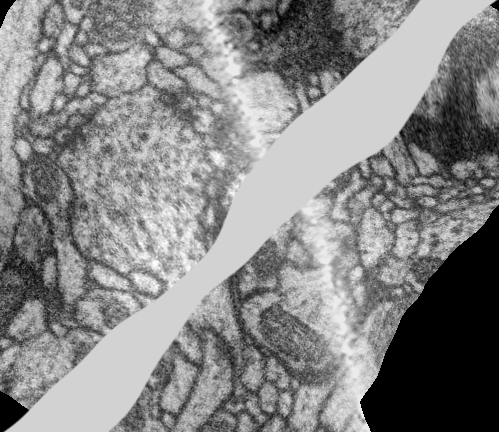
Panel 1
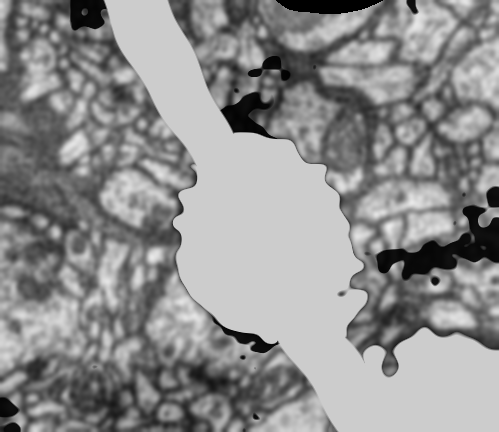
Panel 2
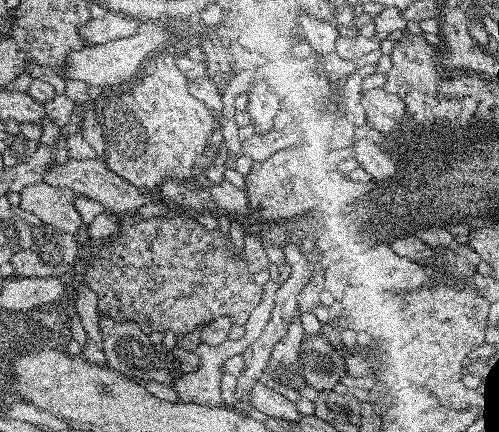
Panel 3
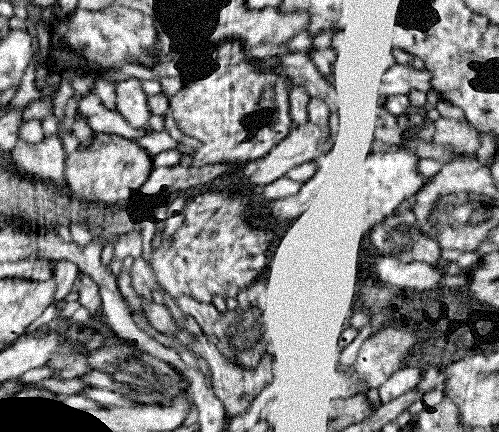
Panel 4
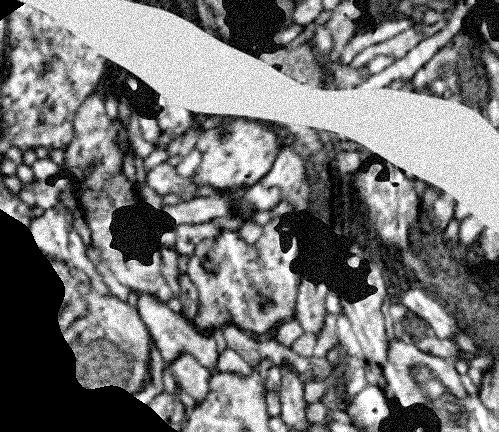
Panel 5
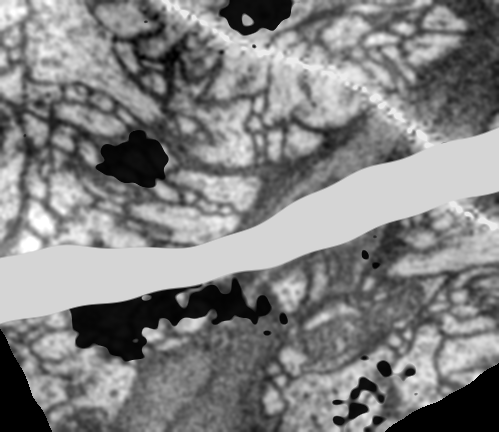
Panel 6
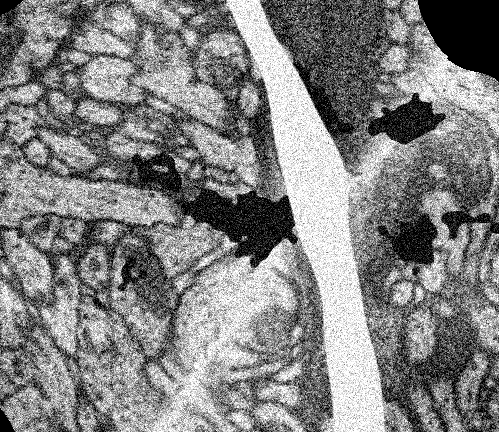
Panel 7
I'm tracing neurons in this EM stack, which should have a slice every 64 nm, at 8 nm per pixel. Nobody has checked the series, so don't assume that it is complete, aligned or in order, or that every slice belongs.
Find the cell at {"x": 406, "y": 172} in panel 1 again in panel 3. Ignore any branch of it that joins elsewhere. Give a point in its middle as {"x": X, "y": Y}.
{"x": 381, "y": 168}

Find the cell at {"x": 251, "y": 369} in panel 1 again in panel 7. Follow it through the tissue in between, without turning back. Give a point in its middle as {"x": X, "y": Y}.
{"x": 124, "y": 148}

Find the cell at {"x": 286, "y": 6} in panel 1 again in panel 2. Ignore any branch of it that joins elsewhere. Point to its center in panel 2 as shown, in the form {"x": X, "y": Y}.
{"x": 10, "y": 211}

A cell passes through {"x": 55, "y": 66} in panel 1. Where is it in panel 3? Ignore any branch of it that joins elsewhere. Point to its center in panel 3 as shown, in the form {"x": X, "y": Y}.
{"x": 272, "y": 404}

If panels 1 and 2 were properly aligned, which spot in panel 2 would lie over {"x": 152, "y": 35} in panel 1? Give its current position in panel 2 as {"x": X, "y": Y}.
{"x": 95, "y": 350}

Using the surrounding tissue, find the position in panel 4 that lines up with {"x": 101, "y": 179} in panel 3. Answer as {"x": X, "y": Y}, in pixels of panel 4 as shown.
{"x": 298, "y": 144}

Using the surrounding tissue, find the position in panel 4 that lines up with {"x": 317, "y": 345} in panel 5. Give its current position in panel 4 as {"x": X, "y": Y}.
{"x": 326, "y": 128}

